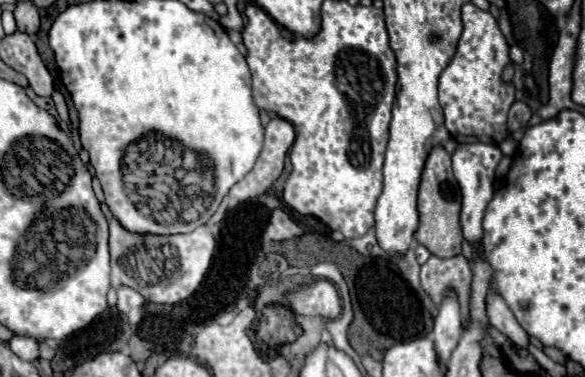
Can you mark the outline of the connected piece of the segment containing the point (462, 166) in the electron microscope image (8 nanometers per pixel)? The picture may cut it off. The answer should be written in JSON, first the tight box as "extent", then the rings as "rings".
{"extent":[453,143,501,243],"rings":[[[465,143],[459,145],[457,151],[453,153],[453,173],[459,183],[461,195],[463,195],[463,205],[461,205],[461,227],[463,227],[463,237],[469,243],[481,241],[483,237],[483,215],[485,207],[493,197],[493,177],[495,177],[495,167],[501,161],[501,151],[497,145],[487,145],[487,143]]]}

